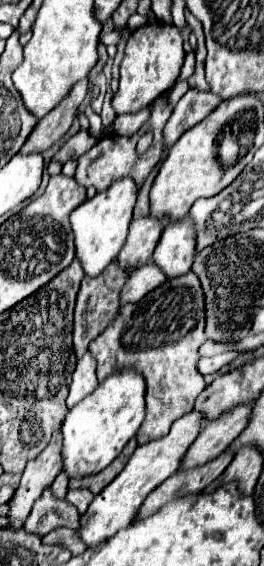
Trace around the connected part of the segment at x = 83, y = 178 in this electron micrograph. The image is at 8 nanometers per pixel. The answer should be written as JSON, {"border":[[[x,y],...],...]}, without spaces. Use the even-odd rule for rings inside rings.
{"border":[[[158,98],[156,102],[154,102],[154,110],[152,110],[152,118],[140,128],[140,132],[138,134],[134,134],[132,138],[126,138],[126,136],[118,136],[118,134],[108,134],[106,138],[102,138],[100,140],[100,144],[96,144],[90,152],[86,152],[84,156],[80,156],[78,158],[78,168],[76,168],[76,174],[74,174],[74,180],[80,184],[80,186],[84,186],[84,188],[90,188],[90,186],[94,186],[98,192],[102,192],[102,190],[106,190],[112,182],[116,182],[116,180],[122,180],[122,178],[132,178],[134,182],[136,182],[136,186],[138,188],[142,188],[142,184],[144,184],[144,180],[146,180],[146,176],[152,172],[152,168],[158,164],[158,160],[160,160],[160,156],[162,156],[162,150],[164,150],[164,142],[162,142],[162,128],[164,128],[164,124],[166,124],[166,120],[168,120],[168,116],[172,114],[172,106],[168,104],[168,100],[164,100],[164,98]],[[152,130],[152,134],[154,134],[154,142],[152,142],[152,146],[148,148],[148,152],[144,154],[144,156],[136,156],[136,142],[138,142],[138,138],[140,138],[140,134],[144,134],[144,132],[150,132]]]}

